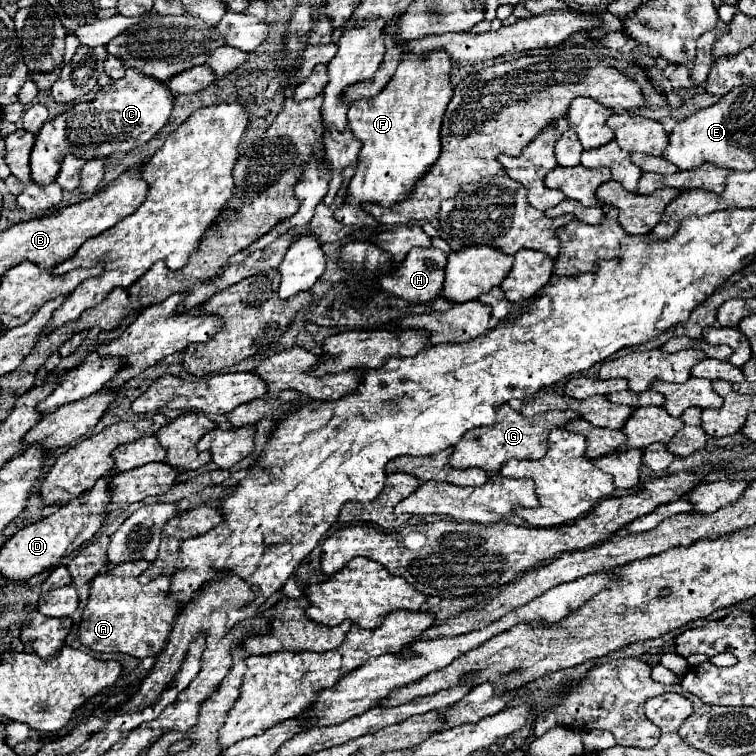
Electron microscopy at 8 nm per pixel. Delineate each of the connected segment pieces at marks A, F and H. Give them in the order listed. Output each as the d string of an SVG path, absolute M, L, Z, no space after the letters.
M132 560L114 566L106 574L92 580L88 604L82 612L78 638L94 652L124 652L136 658L158 656L168 640L178 604L170 600L170 578L160 576L148 584L140 584L138 576L148 568L144 560Z
M434 50L426 58L406 54L386 88L370 100L354 100L348 110L348 128L362 142L356 174L348 184L344 204L334 210L334 220L358 228L360 234L372 236L380 226L364 210L364 204L392 208L410 198L416 182L430 170L440 156L440 124L452 98L450 56Z
M414 248L408 252L406 260L396 266L392 274L386 274L378 278L380 286L394 294L396 298L402 298L406 302L416 302L416 304L426 304L436 298L440 298L440 292L444 288L444 270L446 270L446 254L438 248Z

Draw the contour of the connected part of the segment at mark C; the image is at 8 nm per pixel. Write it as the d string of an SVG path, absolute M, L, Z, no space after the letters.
M126 70L126 76L122 80L114 80L102 86L96 92L94 100L76 102L72 110L44 122L36 134L36 142L30 154L32 180L40 184L54 182L60 170L60 162L66 154L74 154L86 160L106 160L112 154L128 154L140 144L150 142L162 130L162 122L168 122L172 100L174 96L162 82L148 78L138 70Z

